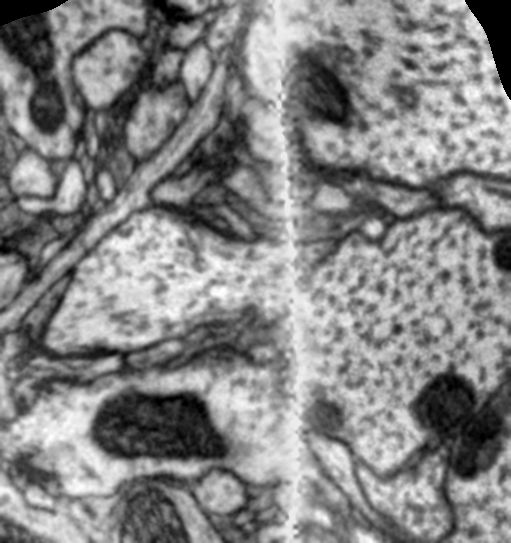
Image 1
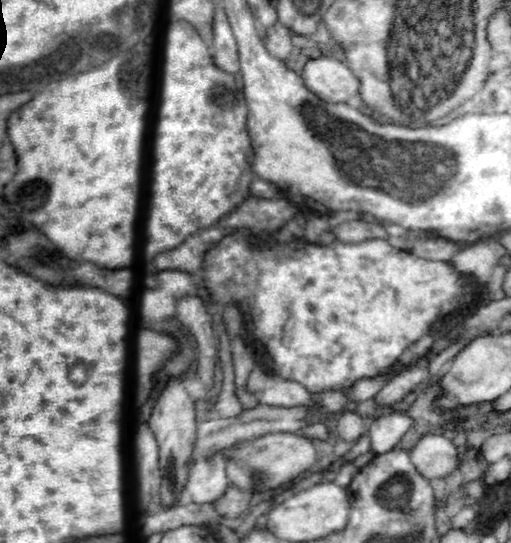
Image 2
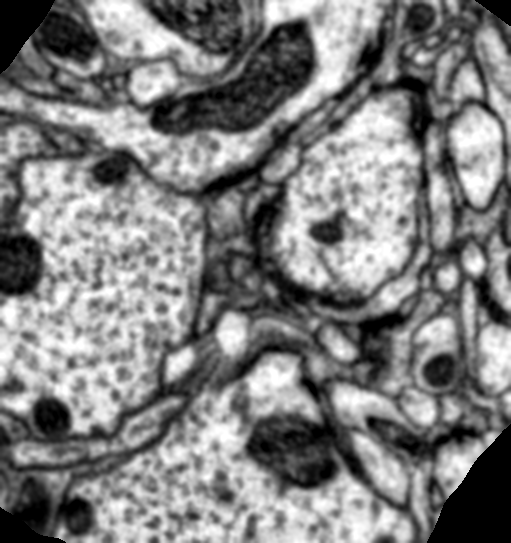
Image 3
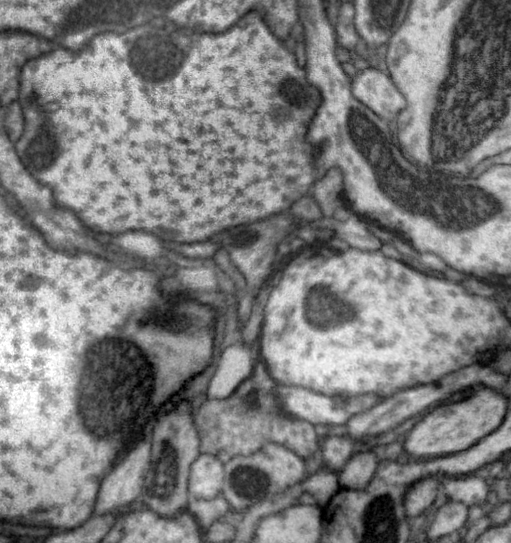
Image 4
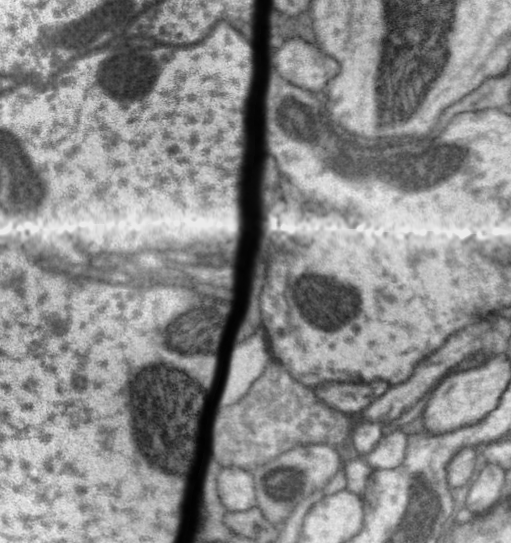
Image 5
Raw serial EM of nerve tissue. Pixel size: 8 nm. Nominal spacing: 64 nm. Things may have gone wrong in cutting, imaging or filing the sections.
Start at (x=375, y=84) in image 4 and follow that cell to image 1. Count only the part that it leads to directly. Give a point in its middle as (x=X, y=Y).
(x=216, y=493)

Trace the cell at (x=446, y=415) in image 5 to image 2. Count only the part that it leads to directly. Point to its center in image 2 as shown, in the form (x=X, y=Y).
(x=488, y=366)

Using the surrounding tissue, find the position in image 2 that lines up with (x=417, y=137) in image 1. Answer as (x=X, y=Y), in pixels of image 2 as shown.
(x=87, y=337)

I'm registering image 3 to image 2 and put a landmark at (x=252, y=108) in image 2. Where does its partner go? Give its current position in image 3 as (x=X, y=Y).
(x=135, y=158)

